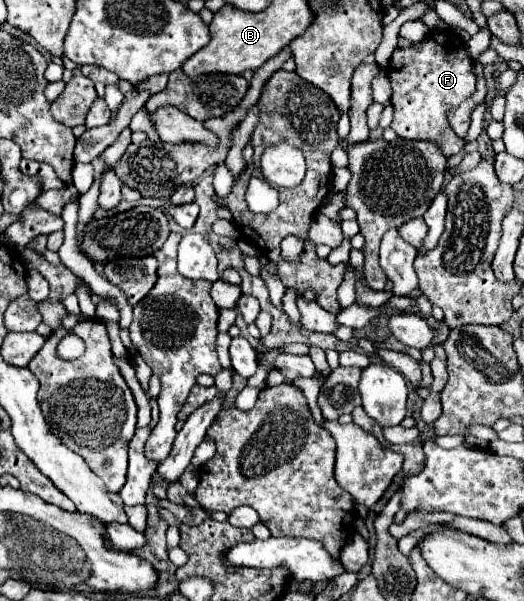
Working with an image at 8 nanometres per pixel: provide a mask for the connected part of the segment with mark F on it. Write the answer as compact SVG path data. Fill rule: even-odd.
M448 29L430 33L410 49L396 49L388 65L388 77L394 89L394 119L390 127L396 135L402 139L434 141L440 145L440 151L444 151L446 159L460 153L464 149L464 141L448 127L446 113L458 107L476 89L476 77L472 75L468 55L464 55L462 39Z

